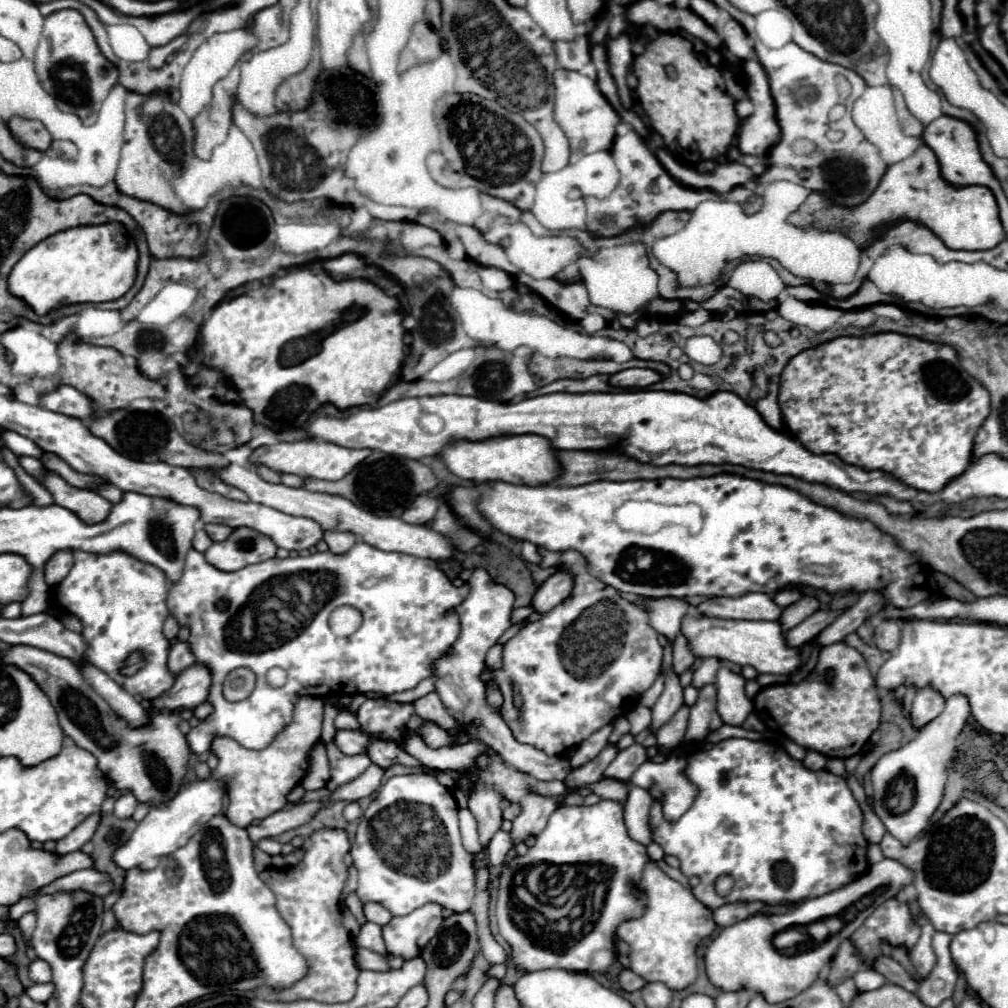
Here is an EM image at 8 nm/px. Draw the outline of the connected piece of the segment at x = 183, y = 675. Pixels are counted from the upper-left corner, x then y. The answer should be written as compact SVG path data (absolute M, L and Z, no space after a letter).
M195 663L185 671L181 671L175 685L167 693L157 697L153 705L157 709L169 709L169 711L177 707L195 709L209 697L209 687L211 687L209 667Z

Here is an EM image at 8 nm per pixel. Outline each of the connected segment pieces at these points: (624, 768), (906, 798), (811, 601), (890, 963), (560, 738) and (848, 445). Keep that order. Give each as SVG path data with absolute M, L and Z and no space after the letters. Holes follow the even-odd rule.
M633 743L631 747L617 753L617 757L605 769L605 775L617 775L617 779L629 781L629 775L633 775L633 771L645 761L647 761L647 749L639 743Z
M951 695L945 709L929 725L925 725L917 739L909 741L897 751L891 751L879 759L871 771L871 781L875 795L871 797L873 809L885 823L887 831L895 835L901 843L913 841L923 829L927 829L931 815L943 799L943 789L947 781L947 763L953 755L955 737L961 727L971 717L969 699L965 695Z
M801 597L797 603L785 607L785 611L781 615L781 625L785 627L785 631L789 631L797 623L801 623L801 619L809 617L817 609L819 609L819 599L817 597Z
M879 955L875 961L873 961L873 969L877 971L877 973L881 973L889 983L895 983L895 985L899 985L899 987L903 987L903 989L907 989L907 991L917 991L917 987L919 987L919 983L915 983L909 975L907 975L907 971L895 961L895 959L891 959L891 957L887 957L887 955Z
M563 551L561 567L569 569L575 577L571 595L543 615L539 621L525 625L513 639L505 643L503 667L499 671L485 671L485 681L493 679L505 697L501 717L509 723L513 735L521 743L541 747L547 755L567 755L569 749L579 747L591 733L627 715L661 673L663 647L657 641L657 631L645 623L645 611L625 601L613 587L587 571L587 559L579 551ZM515 687L523 699L521 713L517 713L513 695Z
M901 333L839 337L839 339L821 343L817 347L805 349L785 365L781 373L781 383L779 383L779 407L783 415L783 425L791 431L791 435L803 447L809 447L809 451L817 451L817 453L837 453L841 455L841 459L847 459L849 463L857 463L859 467L885 467L885 471L893 471L893 475L901 475L905 483L913 483L913 487L921 487L921 491L937 491L937 487L941 487L945 479L953 479L953 475L961 475L961 471L969 467L973 457L975 433L985 421L985 417L989 415L987 395L989 395L987 389L961 367L957 351L951 345L931 343L931 341L923 341L919 337L909 337Z

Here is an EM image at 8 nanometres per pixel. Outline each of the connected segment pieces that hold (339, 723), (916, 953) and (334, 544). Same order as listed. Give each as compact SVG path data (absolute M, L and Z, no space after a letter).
M341 711L341 713L337 715L335 727L337 727L337 729L361 729L357 717L355 717L353 713L349 713L349 711Z
M921 917L921 935L919 935L919 941L909 951L909 959L911 959L911 963L915 965L915 969L917 969L917 973L921 977L929 975L929 971L937 963L937 957L935 957L935 953L931 949L933 935L935 935L935 927L931 925L931 921L927 917Z
M325 531L325 541L329 545L329 551L333 553L345 553L353 543L357 543L357 535L349 531Z

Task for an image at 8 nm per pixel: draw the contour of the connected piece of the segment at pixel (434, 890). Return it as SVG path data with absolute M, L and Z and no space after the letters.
M425 773L391 777L359 819L357 837L351 845L353 865L359 873L359 885L355 889L359 901L363 905L369 901L381 903L391 915L409 915L425 903L439 903L455 913L469 911L475 891L475 855L467 853L461 845L457 811L453 793L437 783L435 777Z

